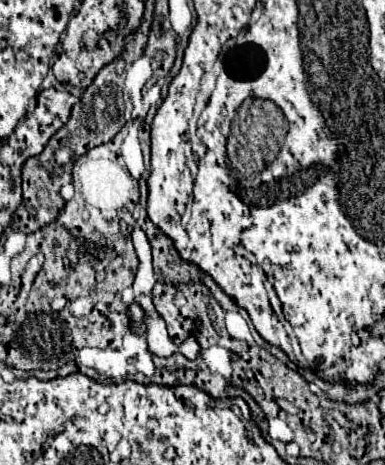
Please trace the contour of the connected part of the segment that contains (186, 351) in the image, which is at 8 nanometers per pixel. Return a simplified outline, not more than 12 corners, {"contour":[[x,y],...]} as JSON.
{"contour":[[196,335],[182,343],[182,355],[186,359],[196,359],[200,347]]}

